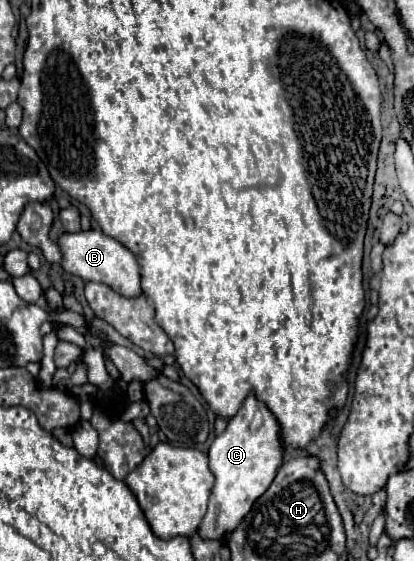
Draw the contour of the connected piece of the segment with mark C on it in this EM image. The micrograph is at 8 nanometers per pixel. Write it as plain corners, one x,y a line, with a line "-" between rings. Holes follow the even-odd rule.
248,395
240,411
228,421
226,431
214,439
208,459
216,483
208,501
208,511
198,529
202,537
222,539
226,531
236,529
238,521
242,521
242,517
252,509
254,501
270,487
284,459
284,443
280,439
280,431
280,423
272,415
272,411
254,395
-
258,411
262,413
262,423
256,427
254,415

